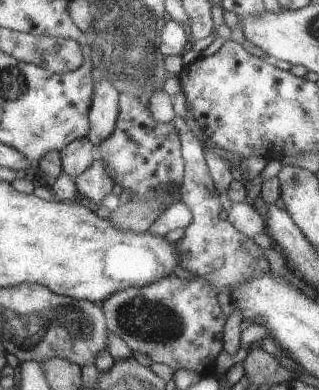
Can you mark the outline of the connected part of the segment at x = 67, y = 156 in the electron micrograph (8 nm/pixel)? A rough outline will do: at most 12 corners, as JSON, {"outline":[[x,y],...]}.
{"outline":[[88,137],[60,152],[64,173],[74,179],[98,159]]}

